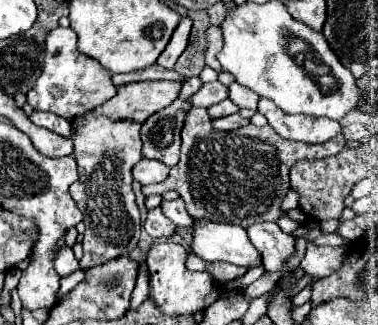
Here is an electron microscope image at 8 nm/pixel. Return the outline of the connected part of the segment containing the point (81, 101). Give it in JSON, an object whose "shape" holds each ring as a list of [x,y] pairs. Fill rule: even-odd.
{"shape":[[[55,28],[49,32],[47,38],[47,52],[45,52],[45,66],[41,78],[37,78],[33,90],[27,94],[27,102],[35,110],[47,110],[59,114],[67,120],[75,118],[77,114],[87,114],[113,98],[115,86],[111,82],[109,70],[105,70],[93,58],[81,54],[77,50],[77,34],[71,28]]]}

